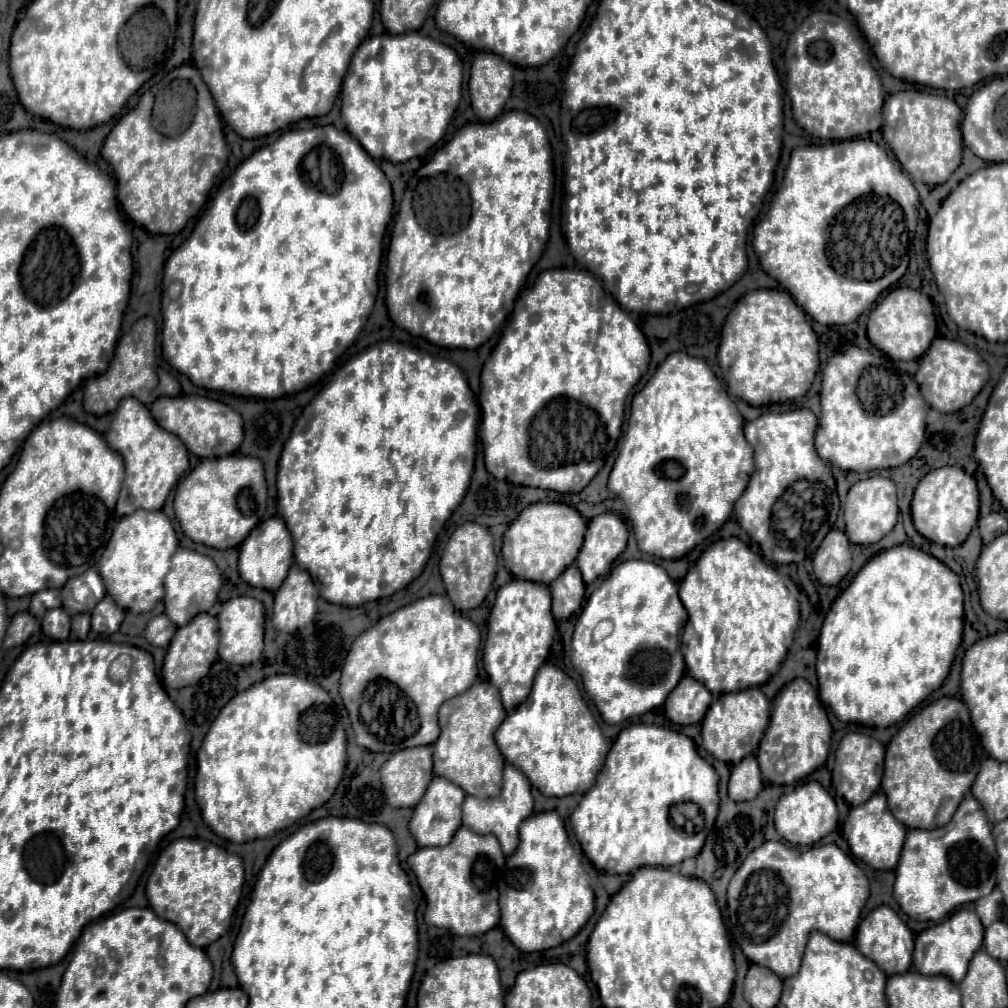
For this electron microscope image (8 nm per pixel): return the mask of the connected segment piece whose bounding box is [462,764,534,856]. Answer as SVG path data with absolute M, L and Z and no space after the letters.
M506 764L504 768L504 786L500 796L496 798L486 798L480 800L476 796L466 796L464 800L464 816L462 816L462 824L470 830L474 830L476 834L494 834L504 850L506 856L510 856L516 848L518 848L518 828L522 824L524 818L528 818L532 814L534 808L534 798L532 798L532 786L530 780L514 766Z

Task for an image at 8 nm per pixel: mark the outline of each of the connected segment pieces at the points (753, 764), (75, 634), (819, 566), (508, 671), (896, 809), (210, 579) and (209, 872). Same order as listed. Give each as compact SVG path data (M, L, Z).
M750 754L732 768L730 782L728 782L728 796L736 802L754 800L762 788L764 782L762 782L758 760L756 756Z
M76 614L72 618L72 632L70 632L70 638L72 640L84 640L86 634L90 630L90 616L88 614Z
M830 530L814 554L814 574L824 586L836 586L850 570L852 554L844 532Z
M510 580L504 584L496 594L487 627L482 649L484 670L488 672L490 682L500 690L502 704L510 714L530 694L534 676L546 660L556 634L556 622L550 612L548 586L526 580Z
M940 698L928 704L888 744L882 790L888 798L890 812L906 828L934 830L946 826L970 790L982 758L984 748L970 722L966 704L958 698Z
M178 548L178 552L172 558L172 568L164 580L164 588L166 588L166 596L164 596L166 616L176 626L184 626L196 614L208 612L216 604L218 592L222 588L222 576L220 576L220 570L210 556L198 554L190 548Z
M194 838L172 841L162 850L148 878L146 896L150 908L166 920L176 922L188 942L206 948L230 927L232 912L240 900L244 884L244 866L238 854L226 854L224 848Z

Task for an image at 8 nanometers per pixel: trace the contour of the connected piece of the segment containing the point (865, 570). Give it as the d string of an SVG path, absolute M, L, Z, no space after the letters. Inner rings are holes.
M900 544L880 552L862 566L852 584L834 600L824 618L816 662L820 700L832 708L836 718L842 722L888 728L906 720L930 692L942 686L960 646L962 628L964 594L956 572L910 544Z

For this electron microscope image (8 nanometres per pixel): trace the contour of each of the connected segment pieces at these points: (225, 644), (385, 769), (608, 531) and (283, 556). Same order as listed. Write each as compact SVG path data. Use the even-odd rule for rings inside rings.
M238 596L238 598L226 600L218 614L218 624L220 624L218 654L224 662L250 666L260 660L260 654L264 648L264 606L260 600L250 598L250 596Z
M432 746L394 752L380 768L386 802L394 808L414 808L432 778Z
M612 512L600 514L588 522L584 546L576 560L586 584L608 574L612 562L626 550L626 540L626 524Z
M268 518L260 522L242 542L240 546L240 558L238 558L238 570L240 576L256 588L266 588L266 590L278 590L278 586L284 582L288 568L292 566L292 536L282 522L282 518Z

